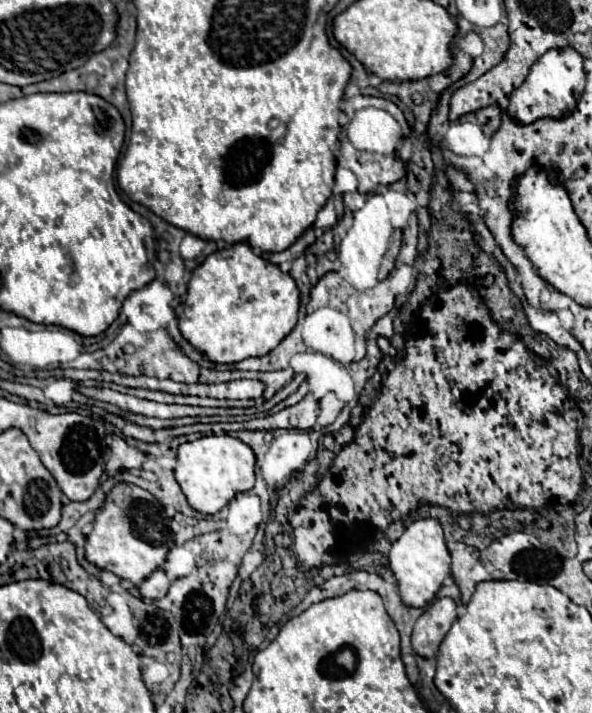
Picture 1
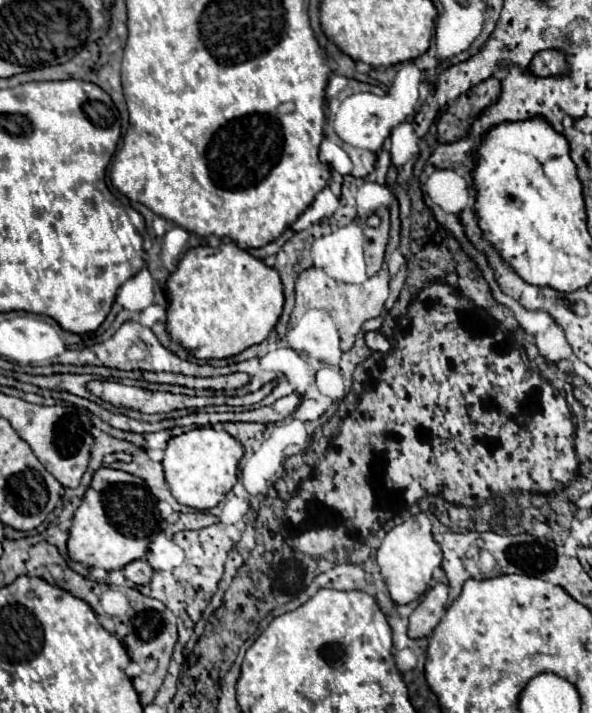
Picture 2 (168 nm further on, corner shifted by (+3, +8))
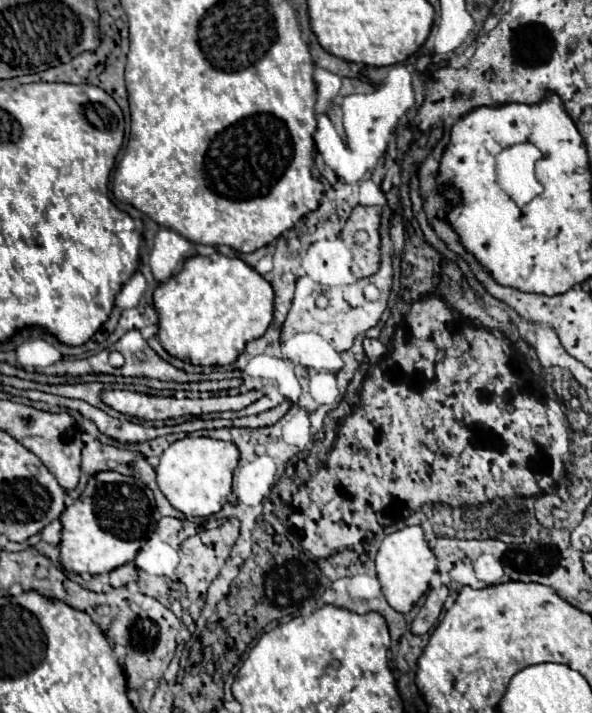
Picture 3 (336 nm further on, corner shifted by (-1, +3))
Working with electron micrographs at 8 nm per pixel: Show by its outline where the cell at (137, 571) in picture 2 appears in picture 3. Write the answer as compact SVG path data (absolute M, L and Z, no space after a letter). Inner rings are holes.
M131 562L123 564L123 566L119 566L119 568L115 568L115 570L109 572L109 584L113 588L125 586L125 584L135 582L135 580L137 580L137 570L135 570L135 564L131 564Z

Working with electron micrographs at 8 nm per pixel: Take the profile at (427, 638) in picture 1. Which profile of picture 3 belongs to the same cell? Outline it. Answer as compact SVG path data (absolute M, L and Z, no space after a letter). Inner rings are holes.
M441 586L437 590L431 590L425 598L425 604L421 606L419 614L415 616L413 624L411 624L411 632L413 634L427 634L439 620L439 614L443 610L443 602L447 598L447 588Z

